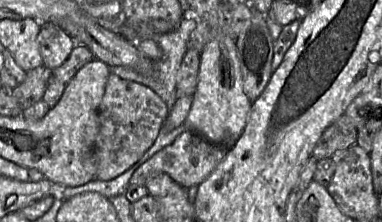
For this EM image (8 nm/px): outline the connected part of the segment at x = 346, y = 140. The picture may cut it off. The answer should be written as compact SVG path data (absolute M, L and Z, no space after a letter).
M344 113L323 132L312 155L318 161L331 158L336 151L349 148L356 143L357 128Z

